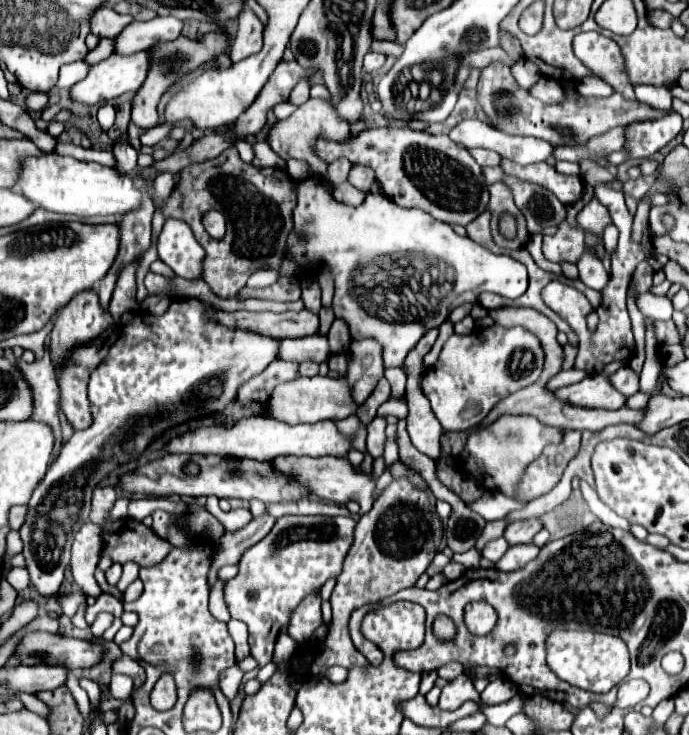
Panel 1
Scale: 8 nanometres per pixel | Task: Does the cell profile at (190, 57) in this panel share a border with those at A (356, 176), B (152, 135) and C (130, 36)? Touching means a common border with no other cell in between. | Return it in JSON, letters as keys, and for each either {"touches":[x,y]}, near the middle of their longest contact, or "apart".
{"A":"apart","B":{"touches":[154,127]},"C":{"touches":[167,41]}}

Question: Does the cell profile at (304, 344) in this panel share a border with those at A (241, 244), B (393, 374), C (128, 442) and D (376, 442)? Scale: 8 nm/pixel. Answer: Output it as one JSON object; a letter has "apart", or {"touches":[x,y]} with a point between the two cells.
{"A":"apart","B":"apart","C":{"touches":[279,348]},"D":"apart"}

